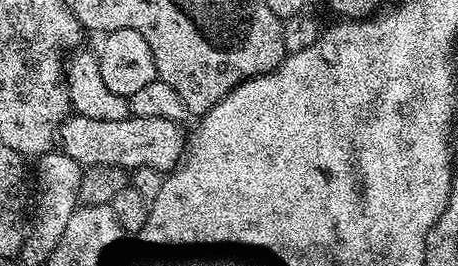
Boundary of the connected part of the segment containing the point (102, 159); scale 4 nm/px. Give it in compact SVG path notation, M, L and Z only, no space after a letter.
M72 114L62 122L58 130L58 142L60 150L85 169L97 165L119 166L127 171L153 167L169 173L184 156L187 137L181 128L173 120L133 114L119 120L91 119L81 114Z

